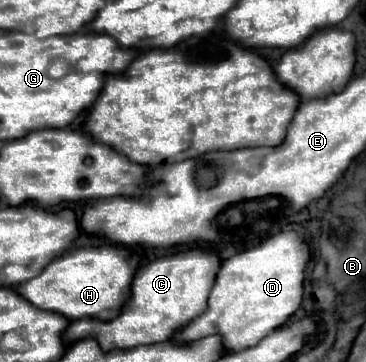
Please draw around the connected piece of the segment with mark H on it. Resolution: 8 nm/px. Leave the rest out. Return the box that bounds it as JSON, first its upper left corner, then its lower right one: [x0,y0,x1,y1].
[16,245,138,319]

